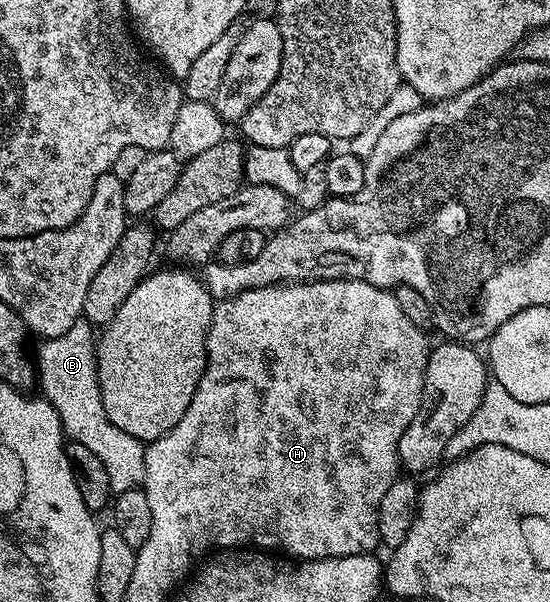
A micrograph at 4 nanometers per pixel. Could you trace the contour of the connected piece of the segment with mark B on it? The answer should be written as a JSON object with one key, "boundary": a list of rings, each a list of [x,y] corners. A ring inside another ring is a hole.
{"boundary":[[[78,320],[61,336],[44,339],[35,353],[35,378],[45,401],[55,408],[66,439],[83,444],[83,448],[95,452],[95,456],[103,460],[113,494],[119,495],[144,483],[147,446],[135,436],[127,436],[123,428],[115,428],[115,424],[107,420],[107,412],[103,412],[97,375],[97,343],[94,327],[84,320]]]}

